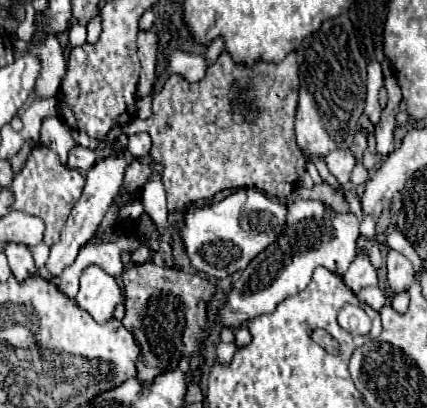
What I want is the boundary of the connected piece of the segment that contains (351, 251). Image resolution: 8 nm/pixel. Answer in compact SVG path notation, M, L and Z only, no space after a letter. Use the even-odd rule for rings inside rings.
M317 201L289 203L287 225L283 233L241 273L237 285L227 295L225 305L219 309L219 323L237 329L251 317L271 313L277 303L305 289L311 281L311 273L319 265L331 269L337 275L343 275L357 257L357 239L359 221L353 213L337 213L331 207L325 207L325 203Z

